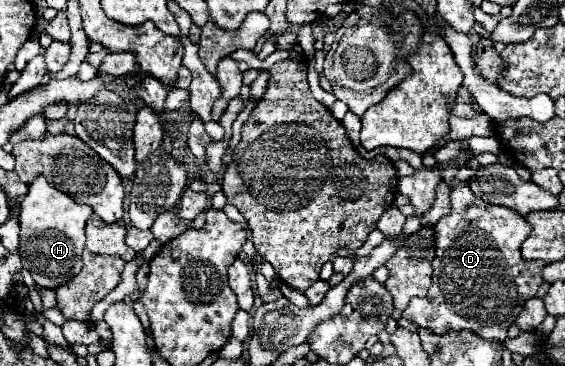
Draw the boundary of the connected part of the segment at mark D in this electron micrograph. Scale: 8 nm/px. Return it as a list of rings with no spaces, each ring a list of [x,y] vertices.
[[[458,183],[450,193],[450,213],[444,215],[434,225],[434,239],[436,239],[436,257],[432,261],[432,287],[424,299],[414,297],[410,305],[404,309],[406,319],[414,321],[416,325],[430,329],[432,333],[446,333],[446,331],[472,331],[488,341],[504,341],[508,327],[520,315],[524,303],[536,295],[538,287],[542,285],[542,261],[526,261],[520,255],[520,245],[530,235],[530,225],[518,213],[488,205],[478,199],[468,183]]]

